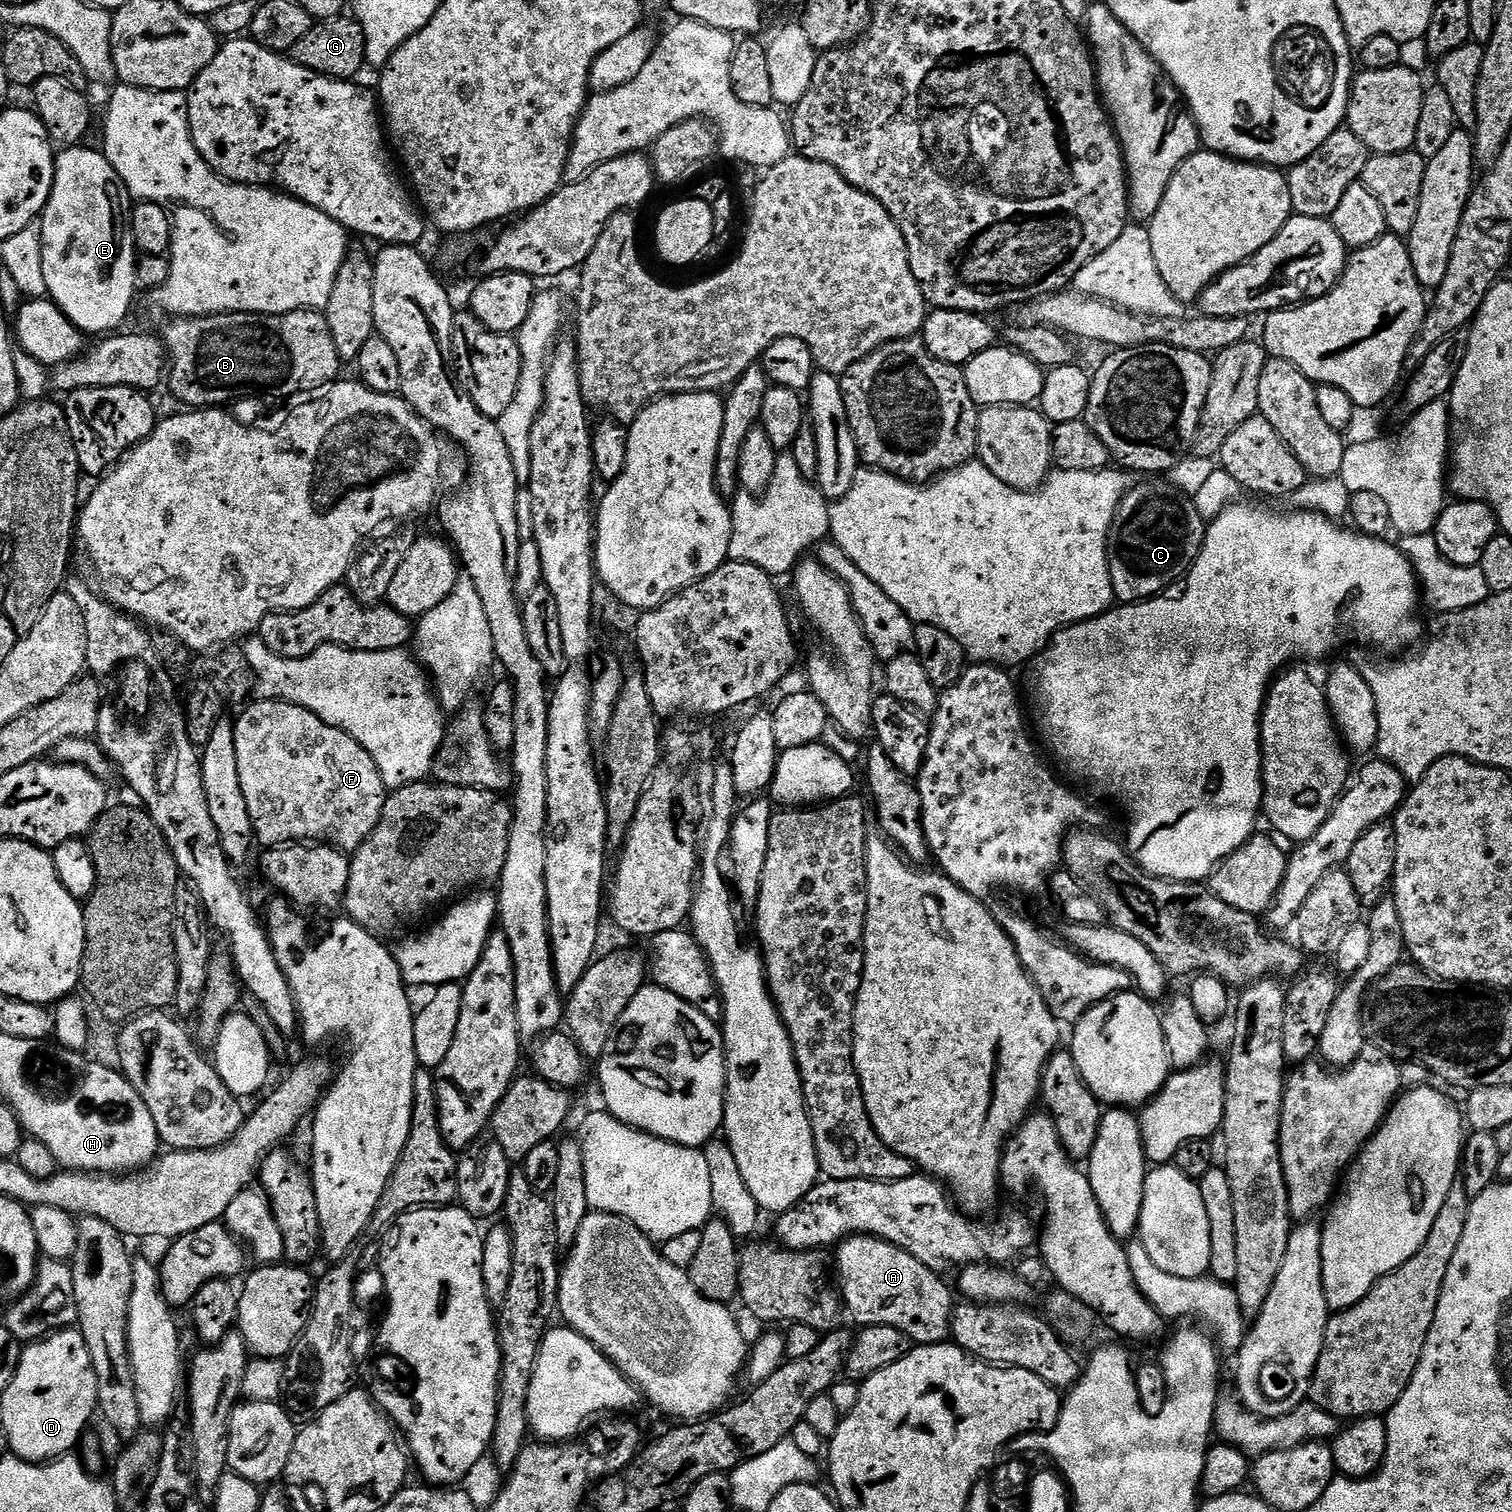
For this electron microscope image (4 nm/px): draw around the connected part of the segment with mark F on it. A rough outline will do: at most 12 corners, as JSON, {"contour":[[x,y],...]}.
{"contour":[[302,706],[235,717],[264,846],[361,848],[386,799],[374,758]]}

